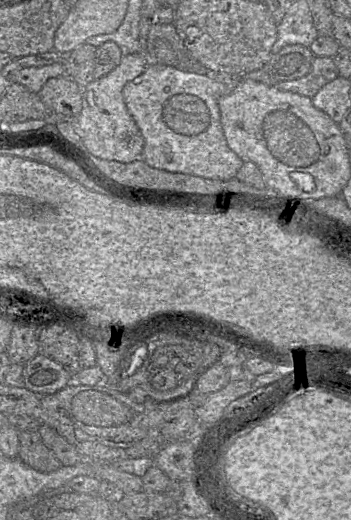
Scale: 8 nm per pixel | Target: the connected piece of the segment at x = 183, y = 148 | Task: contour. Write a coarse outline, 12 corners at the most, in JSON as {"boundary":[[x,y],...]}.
{"boundary":[[149,64],[122,91],[156,169],[230,180],[233,80]]}

